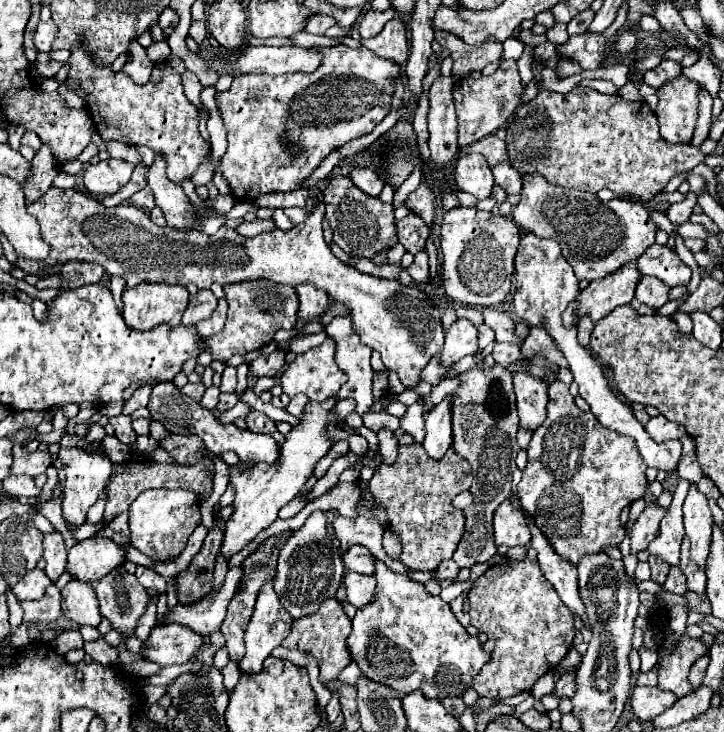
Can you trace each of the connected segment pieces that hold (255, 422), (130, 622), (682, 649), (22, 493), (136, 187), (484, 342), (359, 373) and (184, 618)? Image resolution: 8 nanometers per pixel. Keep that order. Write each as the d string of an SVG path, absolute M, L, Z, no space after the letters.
M252 409L245 421L250 431L271 435L279 446L284 443L285 436L277 430L276 423L264 413Z
M116 569L96 585L100 615L124 637L134 635L138 619L146 613L148 593L132 573Z
M660 617L650 621L652 627L664 633L662 639L662 655L658 661L658 689L670 691L676 699L682 699L694 691L688 681L690 667L708 653L708 647L702 639L694 639L684 635L676 635L668 629L668 623L662 623Z
M10 475L8 479L4 479L4 489L10 495L16 493L16 497L36 497L40 493L34 479L28 475L18 475L18 477Z
M141 161L135 167L130 181L122 189L120 189L120 191L103 199L97 198L97 201L99 201L105 207L114 207L124 203L125 200L129 199L134 193L146 187L148 183L145 178L145 171L147 171L147 169L148 167Z
M485 324L478 327L478 346L484 349L487 345L495 341L494 331Z
M334 317L328 325L326 325L326 335L332 337L336 341L336 363L338 367L346 373L348 381L346 385L340 387L338 391L338 399L354 399L356 401L356 413L358 415L364 415L372 409L374 405L374 395L372 395L372 367L370 367L370 355L372 355L372 349L366 347L362 341L360 341L360 335L354 331L352 327L352 319L350 317Z
M230 567L220 589L214 589L208 599L200 601L196 607L176 607L166 613L166 621L176 621L196 629L200 635L210 635L220 627L226 615L226 607L242 585L242 567Z

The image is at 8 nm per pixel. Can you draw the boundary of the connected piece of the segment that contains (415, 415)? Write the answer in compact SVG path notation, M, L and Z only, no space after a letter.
M422 397L420 401L416 401L409 406L404 417L400 419L400 427L402 427L416 443L422 443L422 441L424 441L424 405L425 399Z

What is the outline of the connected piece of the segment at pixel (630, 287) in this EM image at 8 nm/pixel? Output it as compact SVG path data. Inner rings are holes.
M632 261L620 267L616 275L592 281L580 293L580 299L568 307L568 311L564 313L564 323L572 323L572 319L578 321L580 315L590 315L596 323L616 307L628 305L634 299L638 281L642 279L642 273L636 269L636 261ZM574 313L578 313L578 317L574 317Z

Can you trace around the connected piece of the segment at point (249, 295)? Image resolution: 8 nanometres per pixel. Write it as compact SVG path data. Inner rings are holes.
M268 281L256 283L234 283L224 287L224 297L230 305L226 325L218 335L206 339L208 351L218 361L228 361L234 355L246 355L250 351L262 349L274 339L278 329L292 329L298 315L296 315L296 291L288 285L276 285Z

